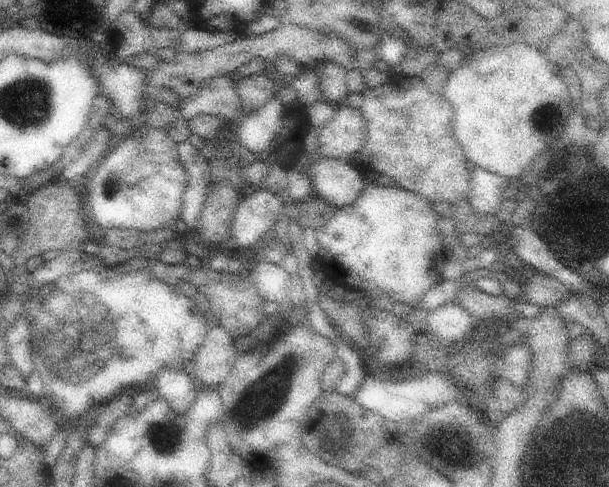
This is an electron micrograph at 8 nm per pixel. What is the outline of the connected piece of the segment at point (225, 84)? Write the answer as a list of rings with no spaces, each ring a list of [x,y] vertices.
[[[220,75],[210,79],[208,83],[202,85],[196,97],[188,99],[182,105],[182,119],[190,121],[192,117],[198,115],[210,115],[210,117],[220,117],[224,121],[230,121],[236,117],[238,109],[238,93],[232,87],[234,81],[230,75]]]

